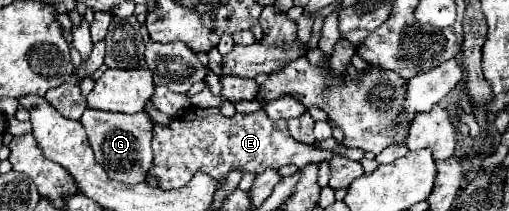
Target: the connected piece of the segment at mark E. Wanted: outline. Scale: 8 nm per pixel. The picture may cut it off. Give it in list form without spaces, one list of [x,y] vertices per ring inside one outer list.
[[[192,107],[184,115],[176,117],[170,127],[156,125],[152,151],[154,163],[150,167],[150,175],[156,175],[160,187],[164,189],[186,185],[196,171],[204,171],[216,179],[222,179],[232,167],[240,167],[244,173],[262,173],[268,167],[282,167],[286,163],[302,167],[306,163],[330,161],[338,155],[334,149],[298,143],[288,133],[286,121],[272,121],[262,109],[250,115],[236,113],[234,117],[224,117],[218,107]]]

